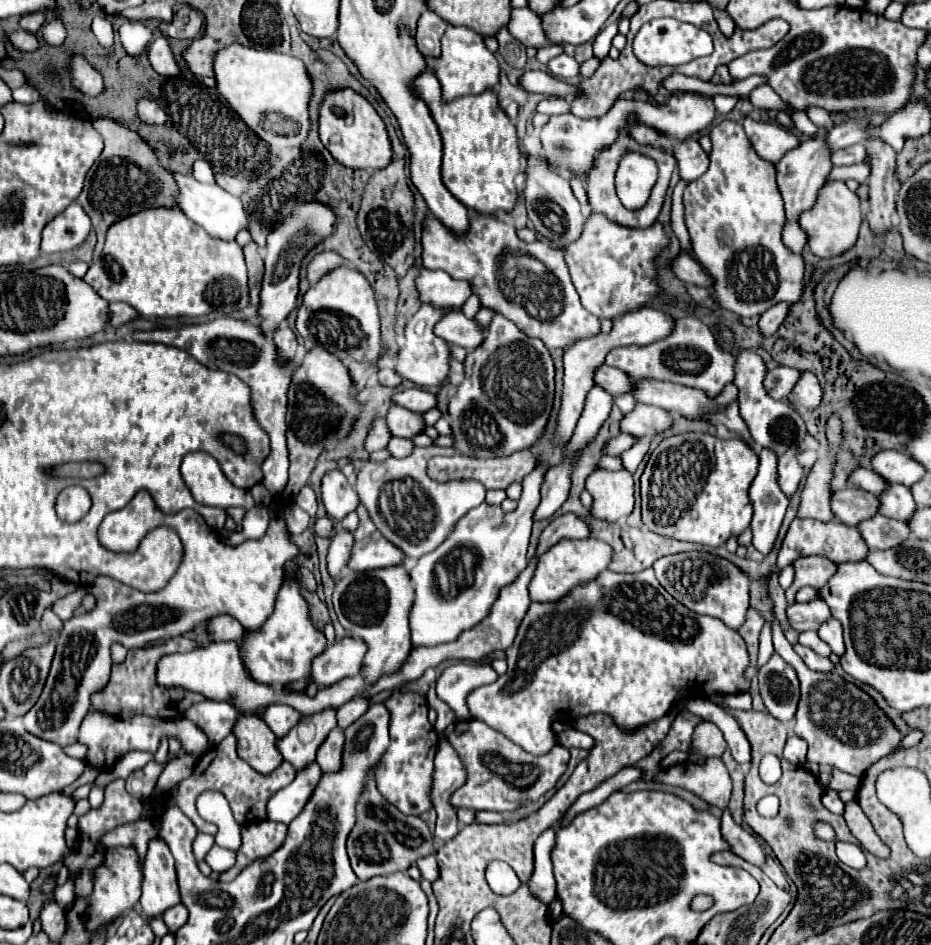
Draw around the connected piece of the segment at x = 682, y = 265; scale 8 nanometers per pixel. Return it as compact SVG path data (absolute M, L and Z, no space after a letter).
M680 250L680 254L670 260L670 270L682 282L706 286L706 288L710 288L710 284L712 284L708 274L702 270L702 266L686 250Z

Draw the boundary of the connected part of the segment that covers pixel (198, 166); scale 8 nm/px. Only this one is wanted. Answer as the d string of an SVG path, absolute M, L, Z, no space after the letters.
M196 160L194 166L192 166L192 176L200 182L214 182L214 176L212 176L212 168L204 162L204 160Z

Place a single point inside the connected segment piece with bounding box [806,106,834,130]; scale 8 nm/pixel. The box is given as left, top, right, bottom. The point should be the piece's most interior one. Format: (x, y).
(817, 115)

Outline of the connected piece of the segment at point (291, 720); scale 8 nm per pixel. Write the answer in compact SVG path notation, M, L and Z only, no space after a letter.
M276 704L276 706L268 706L260 718L270 726L270 730L274 730L274 734L284 736L298 722L300 714L290 706Z

